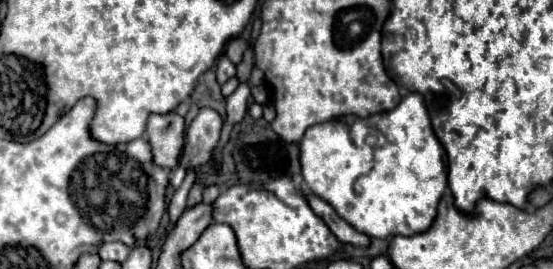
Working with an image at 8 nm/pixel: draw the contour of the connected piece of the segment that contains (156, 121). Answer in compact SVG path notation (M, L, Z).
M174 111L166 115L150 115L146 133L156 165L174 169L184 145L184 117Z

